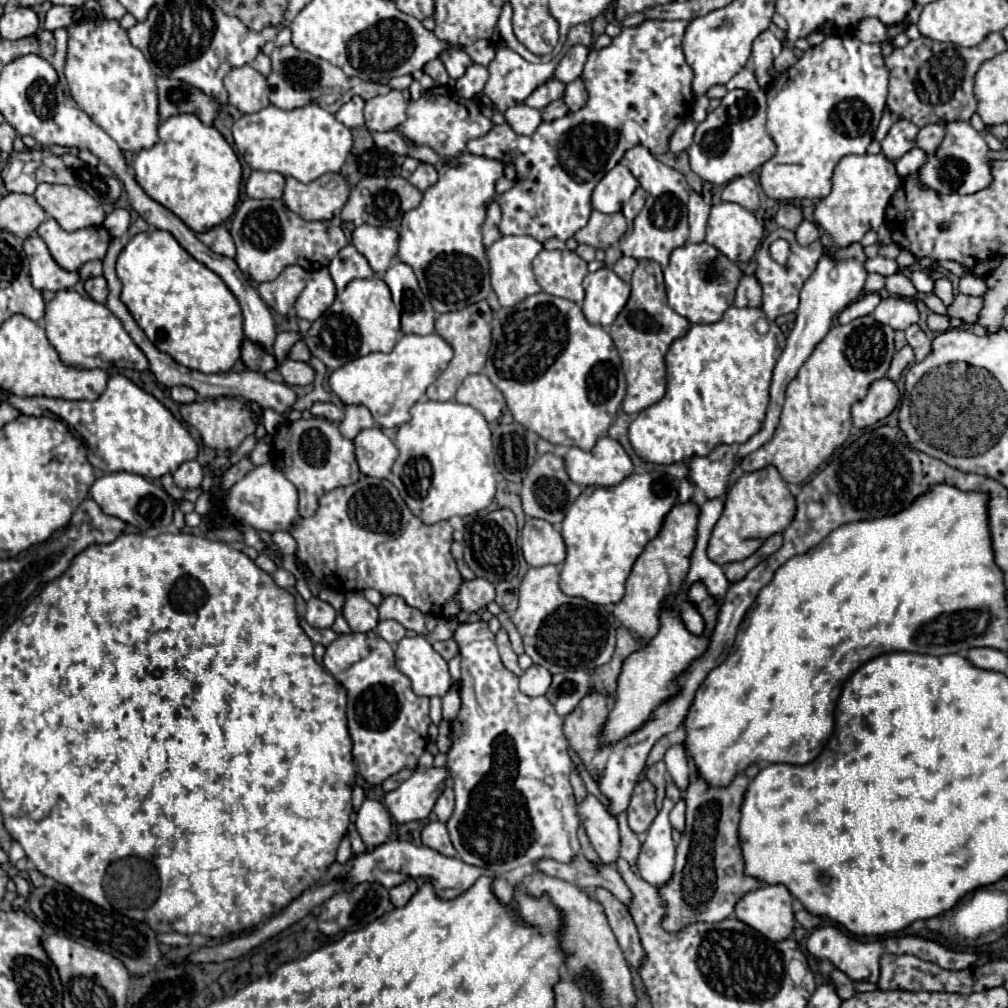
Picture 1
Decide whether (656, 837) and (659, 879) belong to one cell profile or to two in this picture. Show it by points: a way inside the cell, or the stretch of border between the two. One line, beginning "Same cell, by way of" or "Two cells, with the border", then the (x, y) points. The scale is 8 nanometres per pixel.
Same cell, by way of (661, 858)

